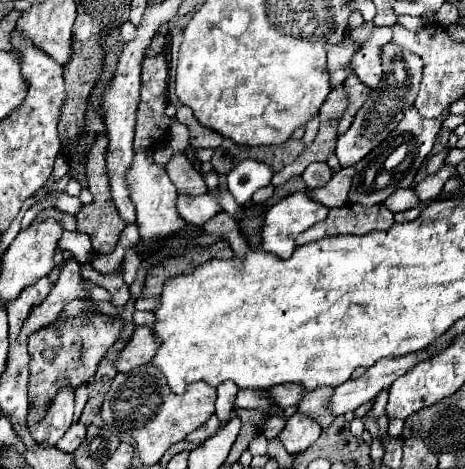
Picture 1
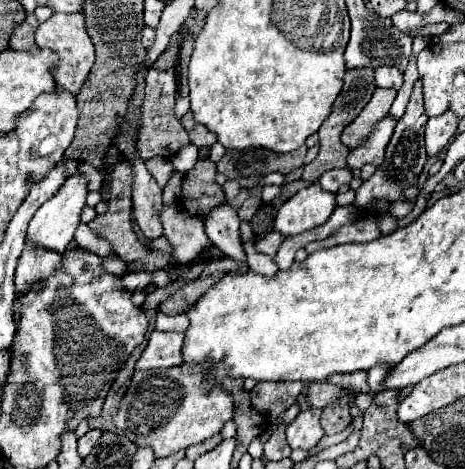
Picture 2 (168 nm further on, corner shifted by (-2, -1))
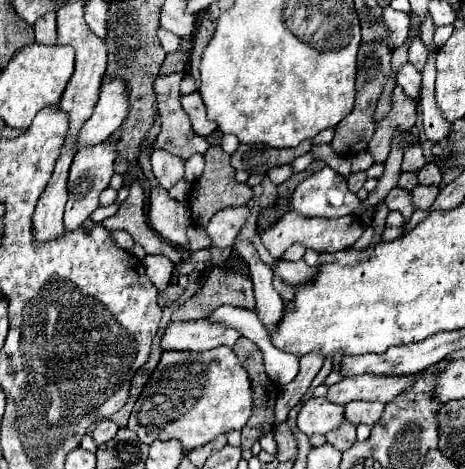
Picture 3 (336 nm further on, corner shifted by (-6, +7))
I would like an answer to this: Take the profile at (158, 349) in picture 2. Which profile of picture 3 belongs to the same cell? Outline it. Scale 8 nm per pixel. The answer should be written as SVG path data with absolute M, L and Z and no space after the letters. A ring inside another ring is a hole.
M189 320L189 322L171 322L163 334L163 350L185 350L185 352L203 352L217 346L233 346L239 340L235 328L215 324L213 320Z

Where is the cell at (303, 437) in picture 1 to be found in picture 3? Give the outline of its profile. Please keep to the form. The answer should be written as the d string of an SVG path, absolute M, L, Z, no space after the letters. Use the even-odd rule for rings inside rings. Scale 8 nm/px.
M327 396L309 398L297 416L297 428L307 436L327 434L339 428L343 418L345 418L345 406L329 402Z

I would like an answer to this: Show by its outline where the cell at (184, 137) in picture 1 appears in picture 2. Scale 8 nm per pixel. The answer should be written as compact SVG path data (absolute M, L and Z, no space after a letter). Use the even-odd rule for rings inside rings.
M195 144L183 146L183 148L175 154L175 158L173 158L173 166L175 166L175 170L181 172L181 174L189 172L189 168L193 168L195 162L197 162L197 146L195 146Z

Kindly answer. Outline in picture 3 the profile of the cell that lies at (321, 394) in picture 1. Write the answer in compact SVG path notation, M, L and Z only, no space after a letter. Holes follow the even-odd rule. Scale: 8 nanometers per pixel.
M345 420L339 430L333 430L333 432L327 434L327 442L333 444L341 452L349 450L353 446L353 442L355 442L355 426Z

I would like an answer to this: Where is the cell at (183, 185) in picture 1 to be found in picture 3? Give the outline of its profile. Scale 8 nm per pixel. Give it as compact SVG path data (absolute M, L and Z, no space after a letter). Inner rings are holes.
M209 146L205 152L205 172L203 176L193 184L191 196L189 196L189 208L193 212L193 222L197 226L207 226L207 220L211 216L227 206L243 206L253 198L253 190L249 184L241 184L235 180L235 168L231 166L231 156L223 152L221 146Z

